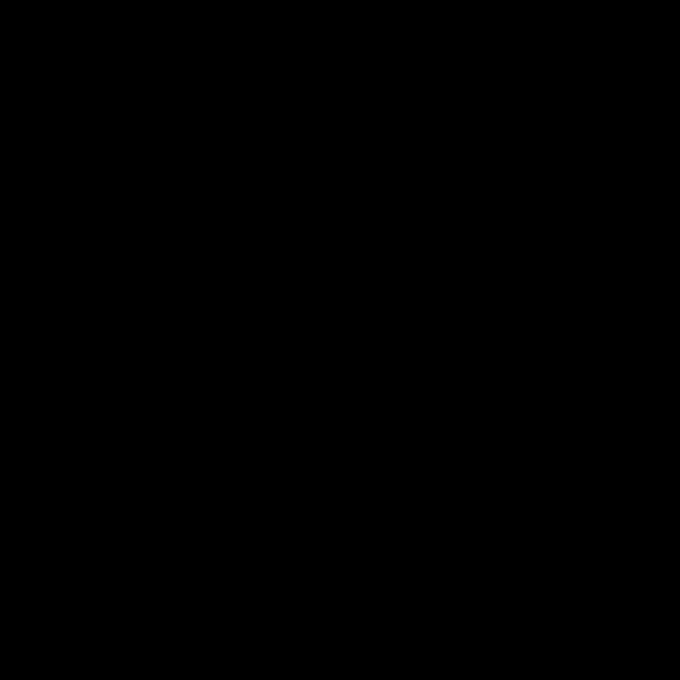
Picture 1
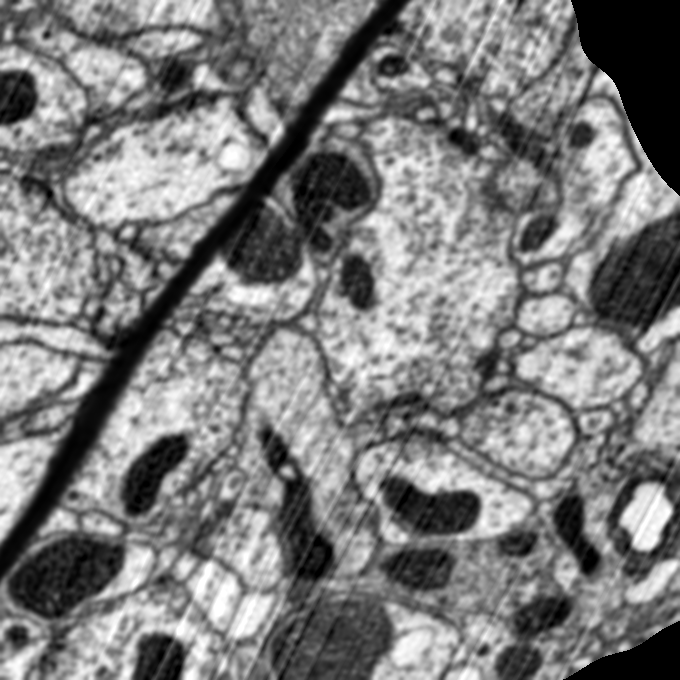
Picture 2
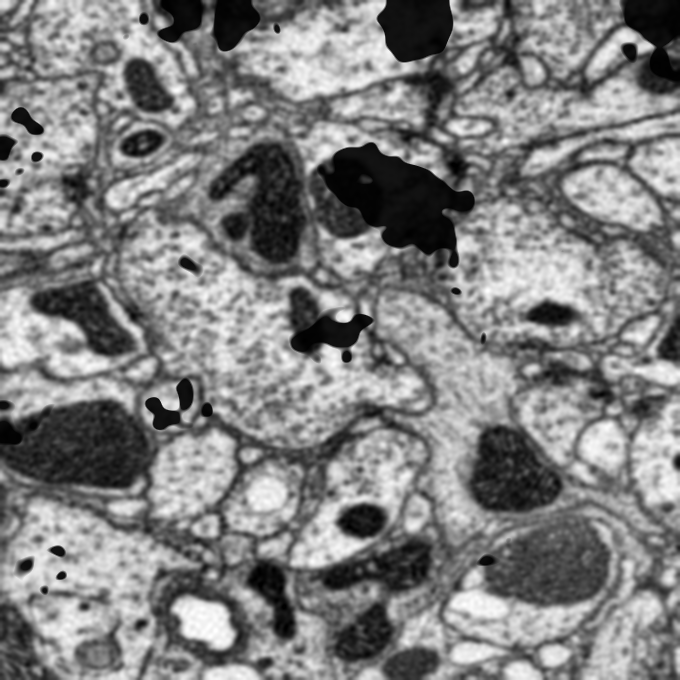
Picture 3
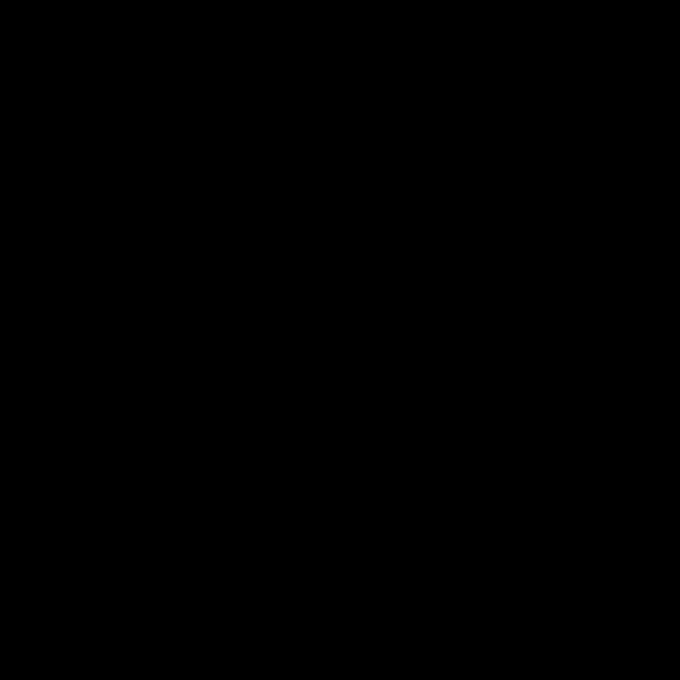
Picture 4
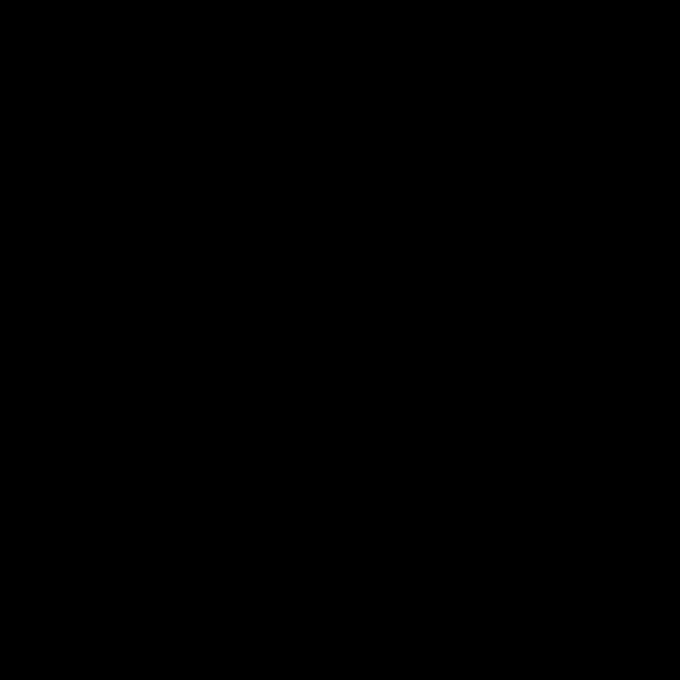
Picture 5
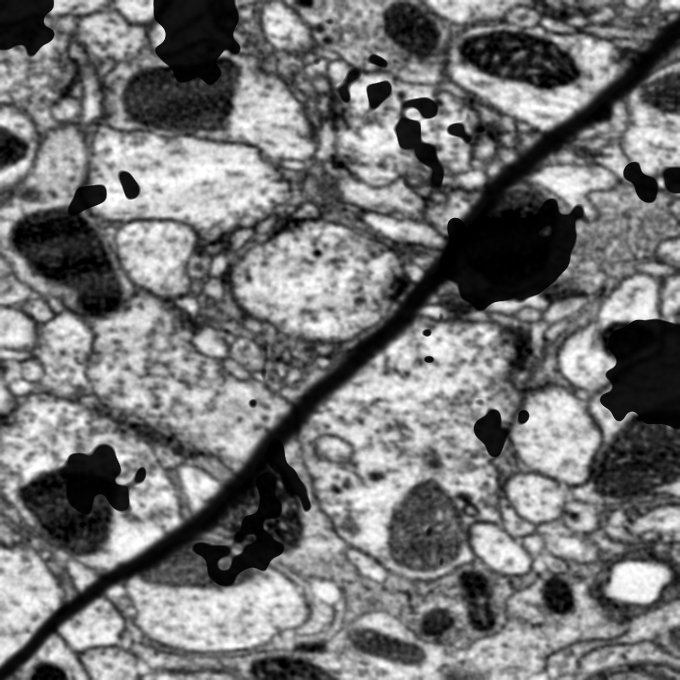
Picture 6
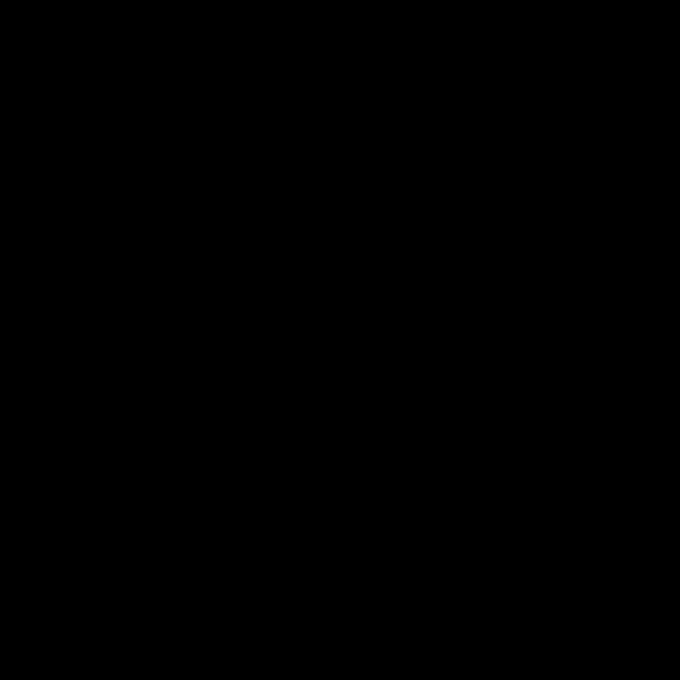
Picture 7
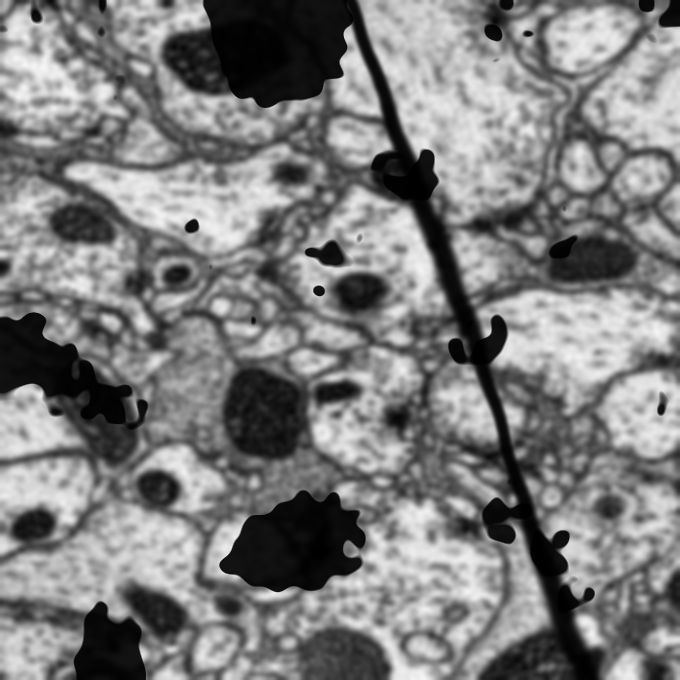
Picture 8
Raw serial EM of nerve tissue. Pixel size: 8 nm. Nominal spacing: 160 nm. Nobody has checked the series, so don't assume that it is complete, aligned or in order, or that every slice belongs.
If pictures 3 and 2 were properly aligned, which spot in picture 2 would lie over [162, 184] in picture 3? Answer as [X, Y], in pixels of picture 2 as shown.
[403, 118]

